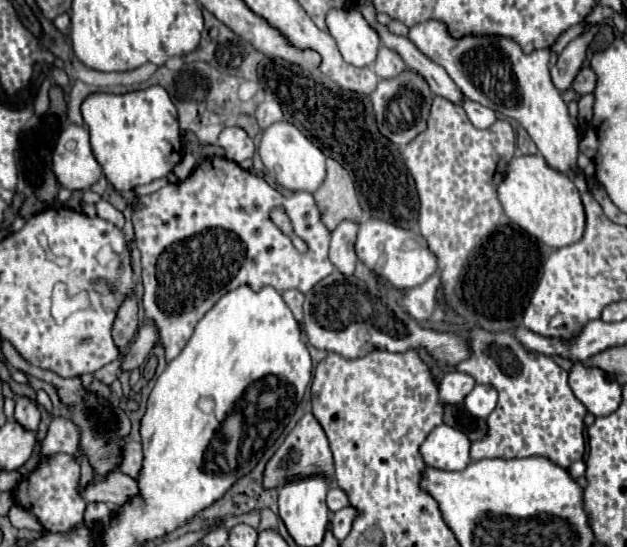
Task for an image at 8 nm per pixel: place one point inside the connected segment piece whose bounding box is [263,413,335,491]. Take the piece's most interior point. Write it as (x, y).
(305, 452)

